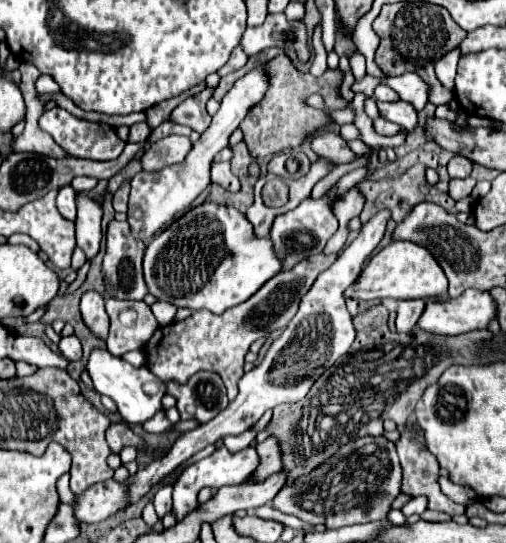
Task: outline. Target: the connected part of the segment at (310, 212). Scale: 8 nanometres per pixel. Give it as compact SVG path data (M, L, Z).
M361 166L361 168L355 168L351 172L347 172L333 188L329 188L321 198L305 198L295 210L289 210L285 214L279 214L275 216L273 220L273 226L271 226L271 232L269 232L269 238L273 242L273 248L275 248L275 254L277 258L281 260L281 272L287 272L291 270L295 264L299 264L301 260L309 258L309 256L315 256L317 252L321 252L327 244L327 240L337 232L337 218L333 214L333 200L339 200L341 194L345 194L347 190L351 190L355 184L359 184L363 178L367 176L367 168Z

